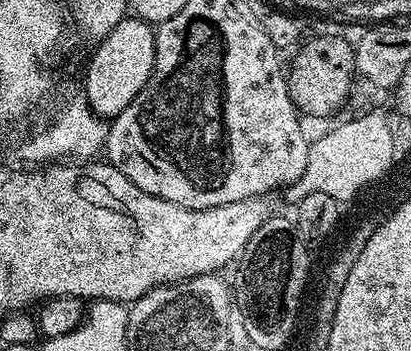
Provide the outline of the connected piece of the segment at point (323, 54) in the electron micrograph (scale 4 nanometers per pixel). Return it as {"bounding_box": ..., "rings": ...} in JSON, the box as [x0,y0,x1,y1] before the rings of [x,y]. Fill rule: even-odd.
{"bounding_box":[287,35,351,117],"rings":[[[314,35],[309,37],[309,42],[307,41],[292,54],[293,62],[290,65],[288,62],[287,65],[289,94],[293,100],[293,106],[301,115],[331,117],[334,114],[340,114],[345,105],[341,97],[349,89],[349,69],[351,68],[349,51],[340,43],[323,43]]]}

